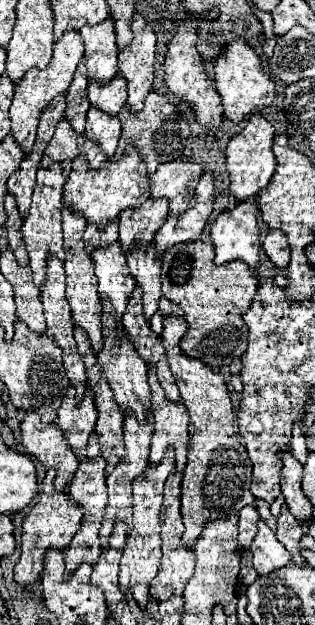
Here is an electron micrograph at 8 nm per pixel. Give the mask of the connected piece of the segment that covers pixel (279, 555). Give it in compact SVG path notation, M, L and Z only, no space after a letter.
M262 518L258 520L258 536L254 538L250 550L254 554L254 568L260 576L266 576L292 562L290 552L284 548L284 544L276 538L276 532L270 530Z

